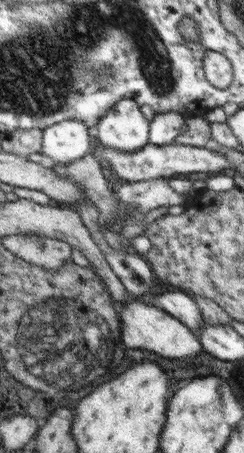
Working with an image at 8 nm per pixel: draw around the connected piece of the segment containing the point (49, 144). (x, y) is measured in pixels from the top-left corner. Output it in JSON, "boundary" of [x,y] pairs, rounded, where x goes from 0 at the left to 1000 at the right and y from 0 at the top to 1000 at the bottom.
{"boundary":[[[254,265],[176,287],[168,338],[246,362],[344,349],[385,320],[373,291],[328,265]]]}

